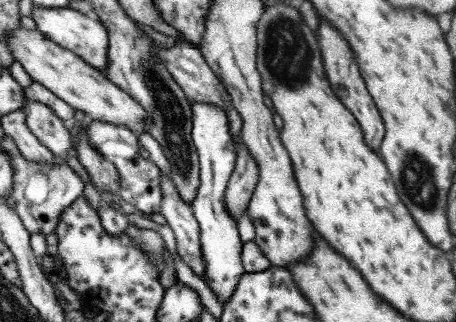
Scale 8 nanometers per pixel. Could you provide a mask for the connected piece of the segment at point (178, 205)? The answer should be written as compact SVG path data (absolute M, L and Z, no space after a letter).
M162 175L163 202L161 214L167 219L176 238L177 252L193 273L198 274L206 283L208 269L202 251L201 226L193 207L188 205L171 179L171 175Z

